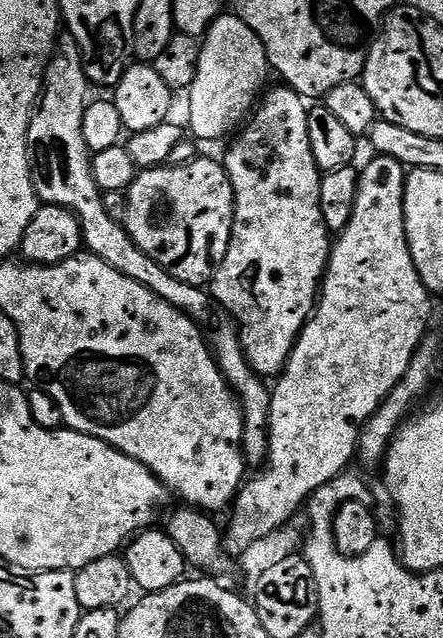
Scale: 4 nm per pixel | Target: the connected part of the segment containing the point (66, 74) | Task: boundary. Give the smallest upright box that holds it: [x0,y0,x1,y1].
[26,31,271,466]

